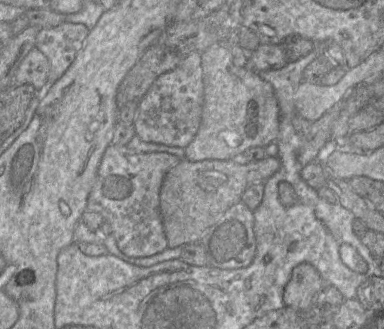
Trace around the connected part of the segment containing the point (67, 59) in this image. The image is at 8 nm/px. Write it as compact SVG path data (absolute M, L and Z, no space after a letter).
M63 22L50 28L40 28L35 47L49 60L49 84L57 81L74 61L82 48L89 29L82 23Z

